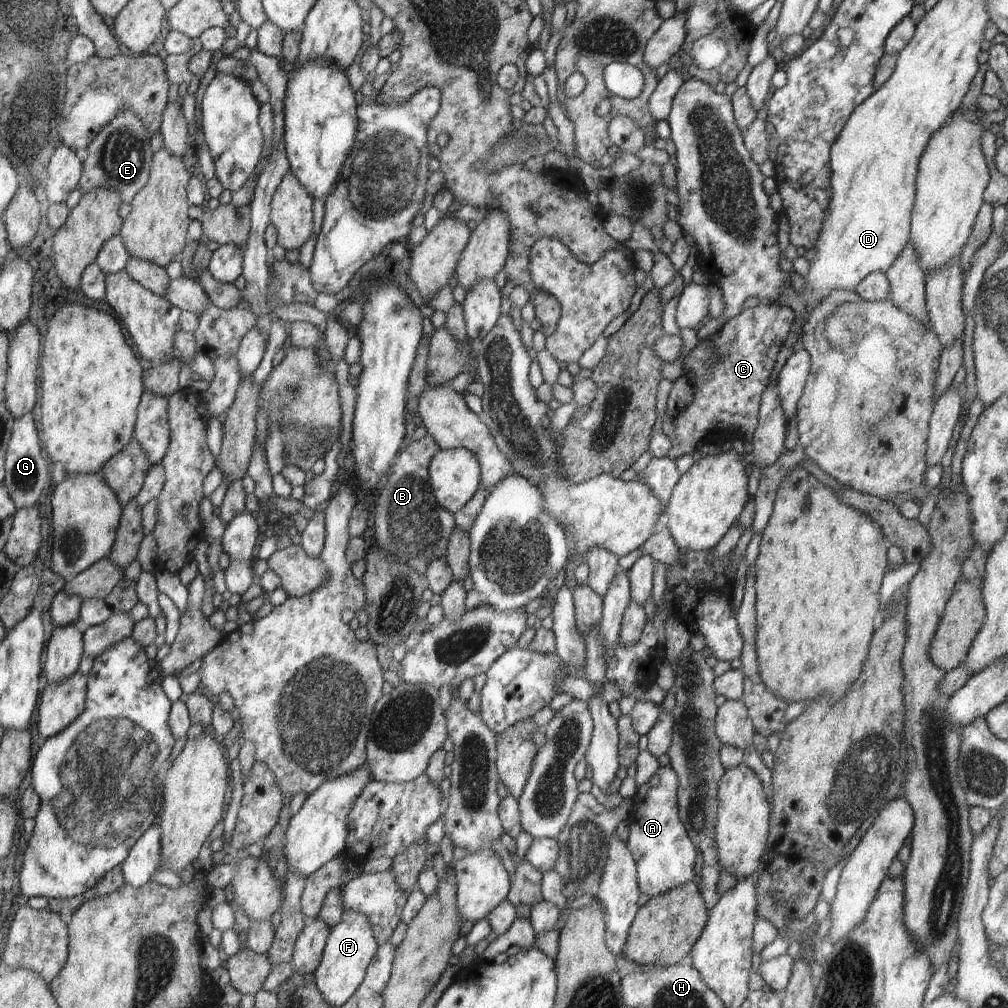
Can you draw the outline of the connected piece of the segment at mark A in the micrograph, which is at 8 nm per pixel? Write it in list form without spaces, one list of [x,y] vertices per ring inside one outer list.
[[[671,765],[659,766],[655,774],[637,788],[630,800],[633,807],[625,820],[630,830],[626,844],[637,866],[639,889],[650,898],[694,881],[694,862],[698,852],[689,832],[680,822],[678,785],[678,777]]]

